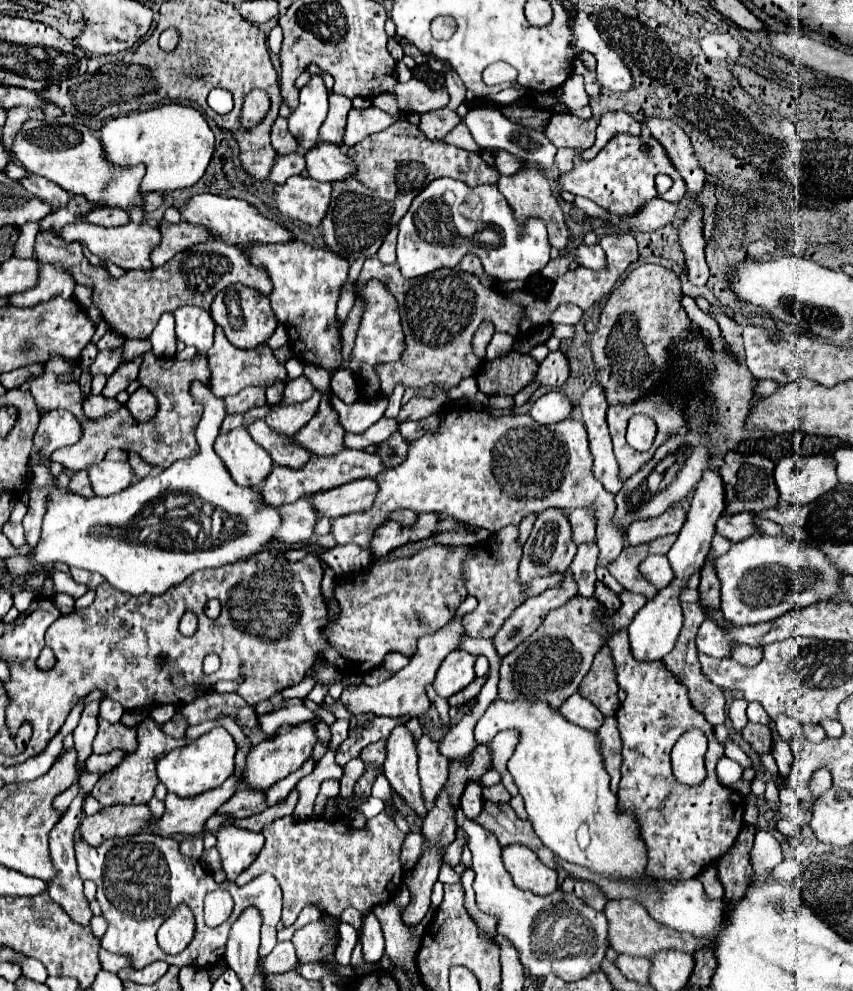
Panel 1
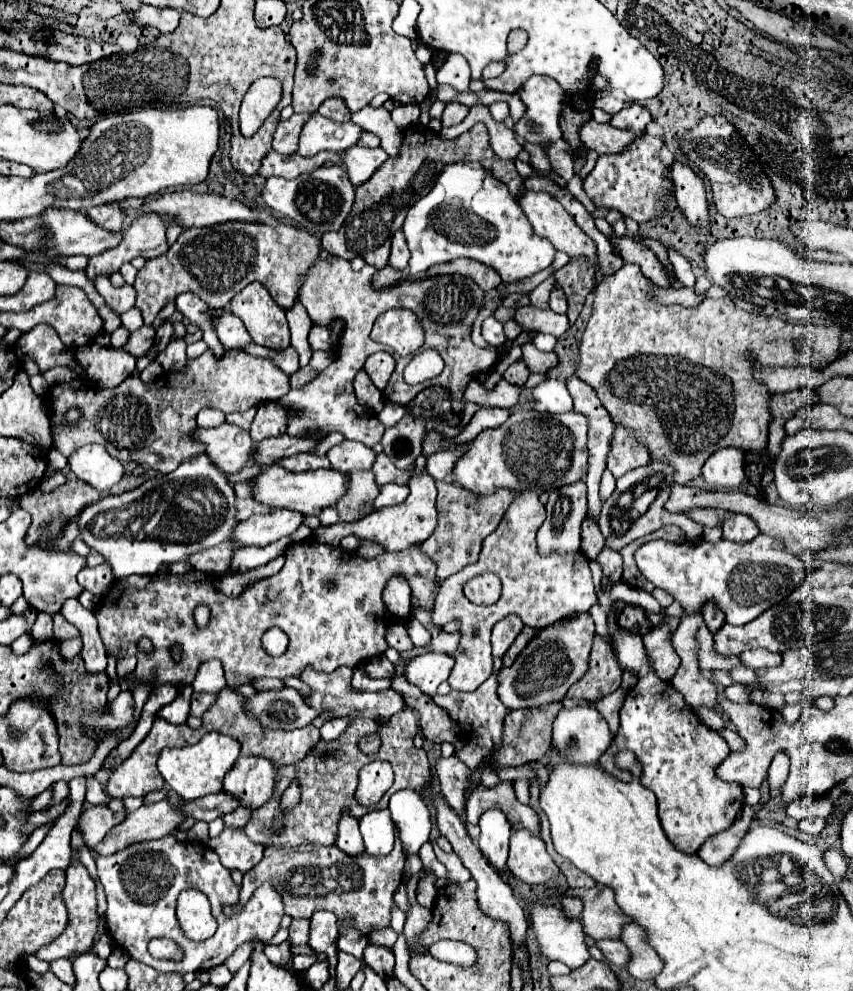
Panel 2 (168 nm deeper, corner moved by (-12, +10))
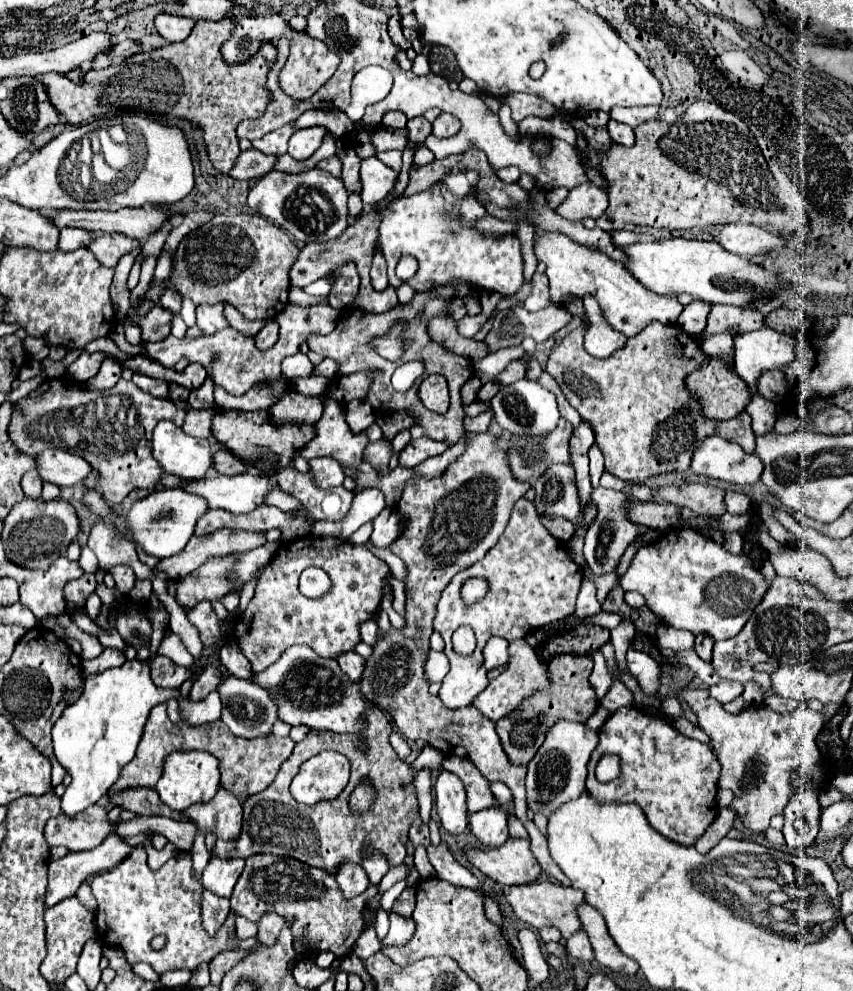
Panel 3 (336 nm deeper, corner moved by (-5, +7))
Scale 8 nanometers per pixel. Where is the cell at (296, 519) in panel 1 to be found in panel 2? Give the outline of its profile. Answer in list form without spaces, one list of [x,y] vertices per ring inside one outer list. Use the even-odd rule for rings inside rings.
[[[275,510],[265,516],[251,516],[245,522],[233,526],[229,536],[231,542],[241,546],[267,546],[283,536],[291,536],[301,526],[303,514],[295,510]]]

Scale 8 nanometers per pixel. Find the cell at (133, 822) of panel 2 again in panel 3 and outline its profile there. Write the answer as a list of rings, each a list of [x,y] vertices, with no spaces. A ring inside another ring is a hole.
[[[112,833],[112,835],[108,835],[96,849],[80,851],[80,853],[68,853],[66,857],[62,857],[62,859],[58,859],[58,861],[50,861],[50,865],[48,865],[46,905],[56,905],[56,903],[60,903],[62,899],[72,897],[84,879],[88,879],[90,875],[102,873],[102,871],[110,871],[112,867],[116,867],[120,861],[124,861],[124,859],[132,853],[130,849],[134,849],[134,847],[128,845],[120,835]]]

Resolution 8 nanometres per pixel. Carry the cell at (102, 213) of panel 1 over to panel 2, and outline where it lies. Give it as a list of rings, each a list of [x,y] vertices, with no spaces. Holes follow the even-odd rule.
[[[115,204],[115,206],[95,206],[95,208],[89,208],[89,210],[85,210],[85,216],[91,222],[95,222],[97,226],[105,228],[107,232],[117,232],[125,224],[125,212],[121,210],[119,204]]]

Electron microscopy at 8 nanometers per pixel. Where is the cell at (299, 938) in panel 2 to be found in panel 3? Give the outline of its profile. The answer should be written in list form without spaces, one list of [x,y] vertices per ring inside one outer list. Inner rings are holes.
[[[268,913],[268,915],[264,915],[264,917],[258,921],[258,925],[260,925],[258,939],[260,939],[264,945],[274,947],[274,943],[276,943],[278,937],[280,937],[280,929],[284,929],[284,925],[286,925],[286,919],[280,917],[280,915],[276,915],[276,913]]]

